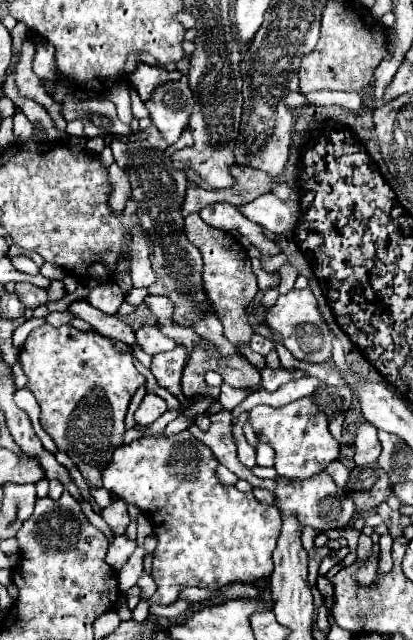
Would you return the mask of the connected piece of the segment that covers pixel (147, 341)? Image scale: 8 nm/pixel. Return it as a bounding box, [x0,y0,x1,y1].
[136,324,176,356]

